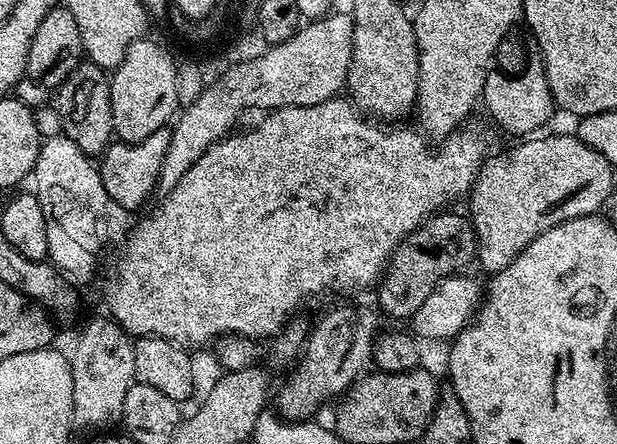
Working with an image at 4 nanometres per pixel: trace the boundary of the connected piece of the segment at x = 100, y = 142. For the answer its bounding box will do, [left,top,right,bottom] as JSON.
[54,62,113,158]

